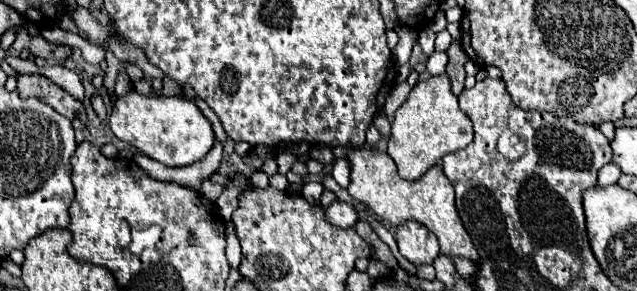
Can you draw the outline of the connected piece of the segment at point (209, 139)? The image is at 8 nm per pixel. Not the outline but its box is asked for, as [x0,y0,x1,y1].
[109,91,215,167]

